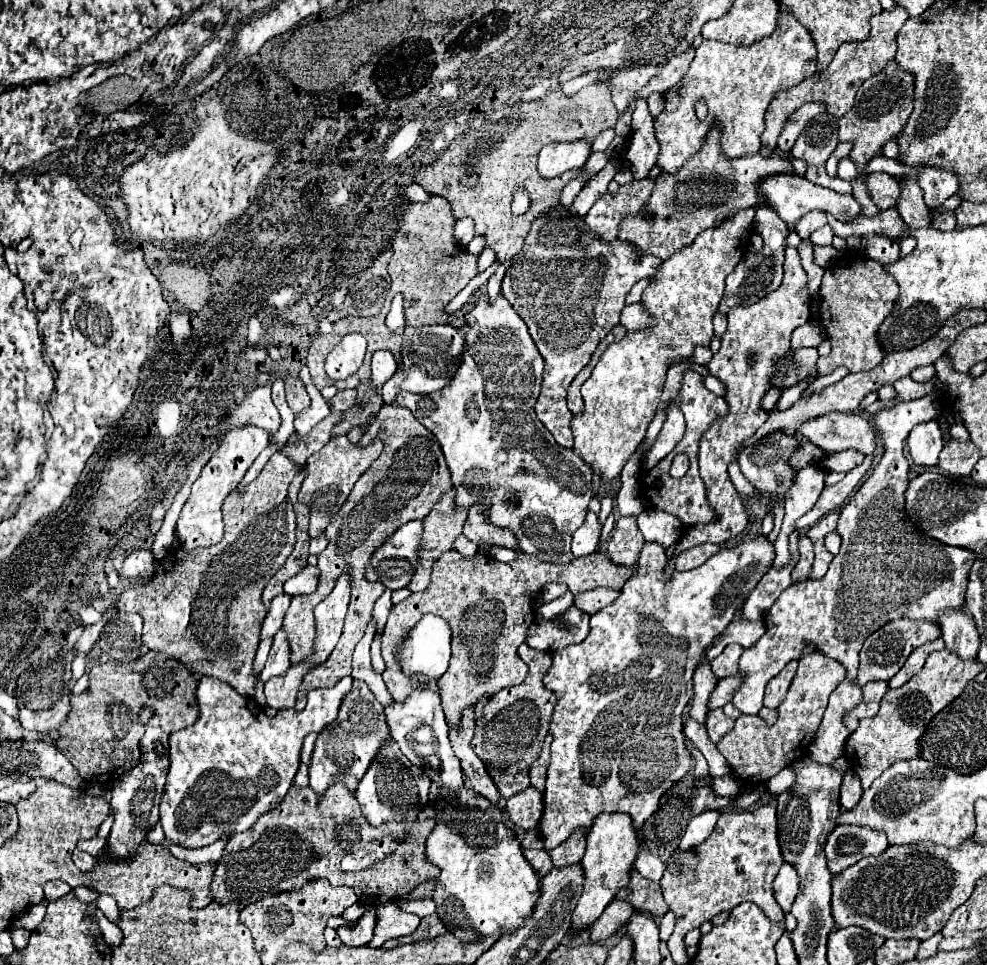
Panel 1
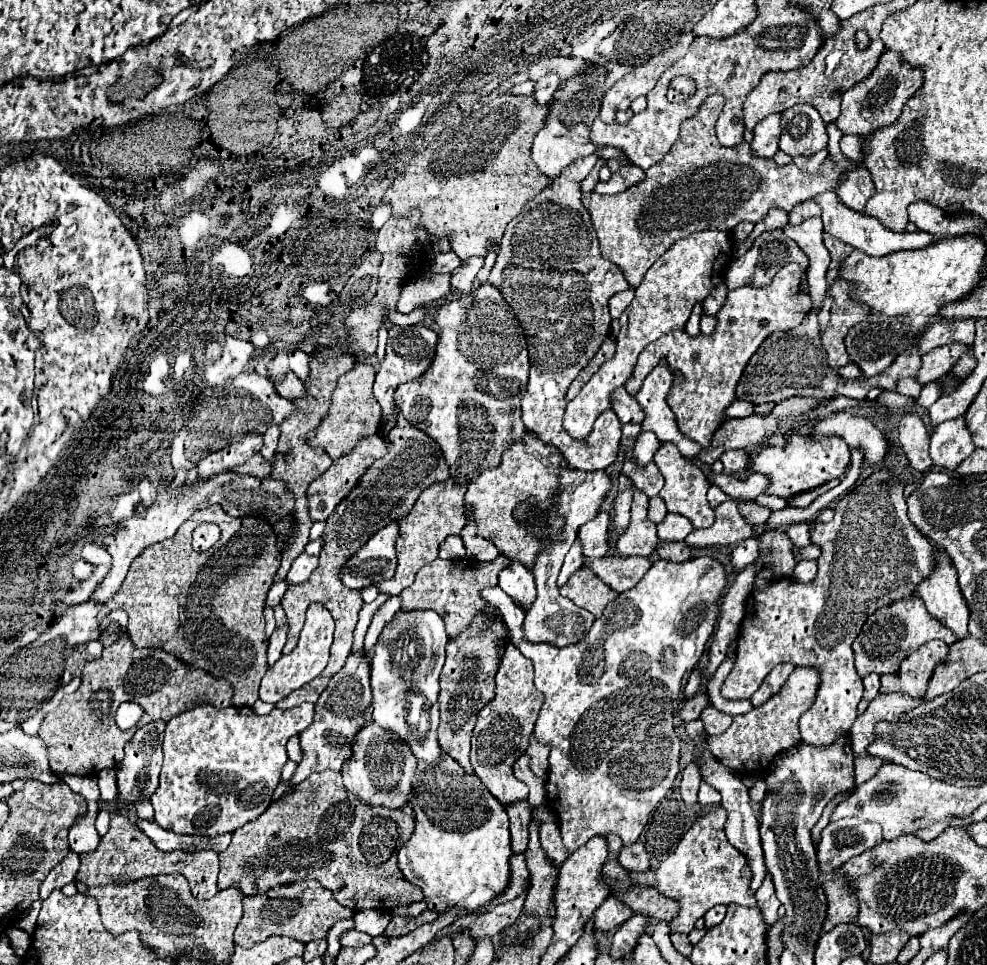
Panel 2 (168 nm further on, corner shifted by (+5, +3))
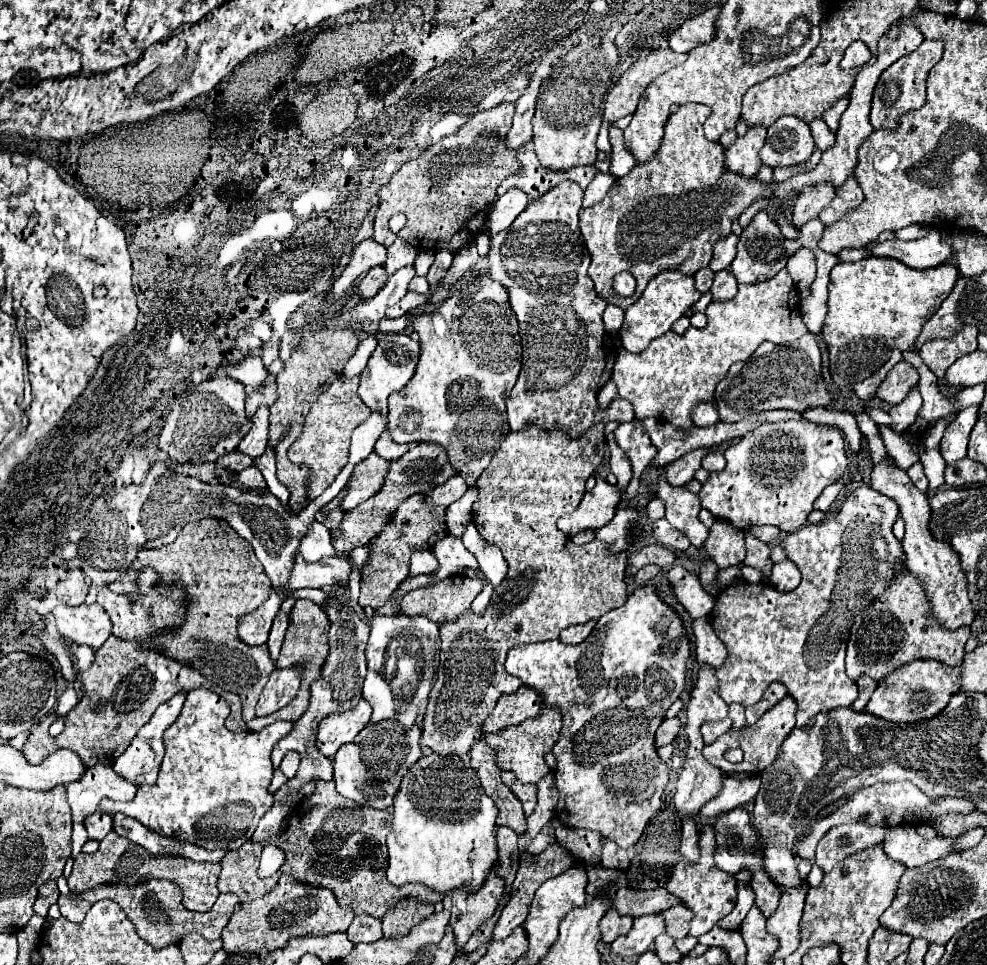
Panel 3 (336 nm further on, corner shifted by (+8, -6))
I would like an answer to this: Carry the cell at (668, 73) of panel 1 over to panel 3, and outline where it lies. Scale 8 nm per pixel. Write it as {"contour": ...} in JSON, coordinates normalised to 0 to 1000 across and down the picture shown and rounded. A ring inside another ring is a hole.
{"contour":[[[667,50],[650,64],[642,64],[618,93],[610,122],[620,128],[630,120],[640,118],[655,89],[669,77],[683,70],[683,66],[689,66],[693,60],[696,60],[696,55],[687,56],[679,50]]]}

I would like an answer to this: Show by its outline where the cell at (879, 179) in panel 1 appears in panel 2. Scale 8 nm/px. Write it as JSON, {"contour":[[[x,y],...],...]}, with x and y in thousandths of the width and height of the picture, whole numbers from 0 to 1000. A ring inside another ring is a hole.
{"contour":[[[868,171],[858,179],[858,183],[850,190],[846,196],[850,208],[858,212],[864,219],[874,219],[878,206],[887,200],[887,192],[882,190],[882,181],[878,181],[878,175],[874,171]]]}

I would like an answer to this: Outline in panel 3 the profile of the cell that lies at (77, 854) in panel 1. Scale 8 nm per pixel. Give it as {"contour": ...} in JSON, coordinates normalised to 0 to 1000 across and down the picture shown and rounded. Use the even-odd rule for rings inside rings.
{"contour":[[[49,912],[49,916],[43,916],[39,920],[39,931],[34,935],[34,945],[41,947],[41,949],[47,949],[49,947],[49,941],[59,933],[61,924],[59,924],[59,918],[57,918],[57,912]]]}

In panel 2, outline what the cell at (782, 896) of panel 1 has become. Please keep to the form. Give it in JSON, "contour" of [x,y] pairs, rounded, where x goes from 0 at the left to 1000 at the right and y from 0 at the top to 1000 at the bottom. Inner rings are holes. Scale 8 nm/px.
{"contour":[[[781,907],[775,909],[773,917],[769,919],[769,923],[765,925],[765,932],[767,932],[767,938],[771,942],[771,948],[773,948],[773,956],[777,956],[779,961],[789,952],[787,950],[787,942],[789,942],[789,932],[785,930],[785,919],[783,919],[783,913],[781,913]]]}

